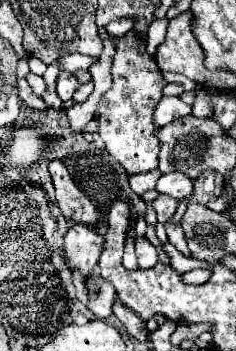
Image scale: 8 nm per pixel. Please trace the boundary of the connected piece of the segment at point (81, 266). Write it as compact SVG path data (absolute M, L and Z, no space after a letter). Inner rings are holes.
M75 223L65 235L67 265L71 269L81 271L81 275L89 275L95 269L103 249L105 249L105 239L103 235L97 233L95 227Z

